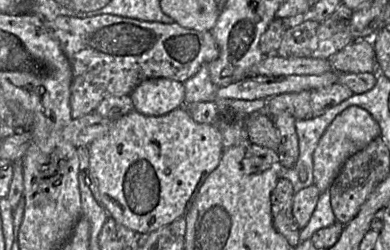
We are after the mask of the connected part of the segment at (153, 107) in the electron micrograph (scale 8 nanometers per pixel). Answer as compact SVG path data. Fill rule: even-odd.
M151 78L130 93L135 110L147 116L162 116L184 106L185 86L168 78Z

